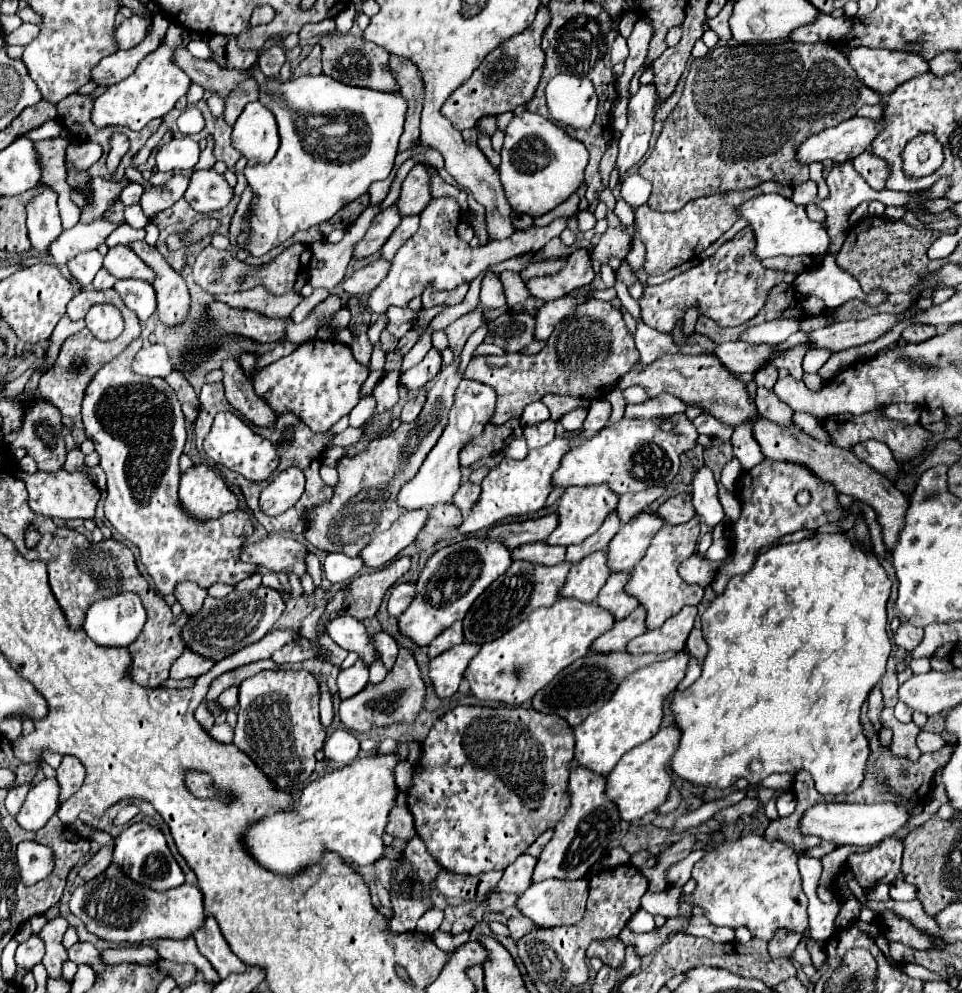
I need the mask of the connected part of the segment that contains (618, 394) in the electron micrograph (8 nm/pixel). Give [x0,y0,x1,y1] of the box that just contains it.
[606,388,627,423]

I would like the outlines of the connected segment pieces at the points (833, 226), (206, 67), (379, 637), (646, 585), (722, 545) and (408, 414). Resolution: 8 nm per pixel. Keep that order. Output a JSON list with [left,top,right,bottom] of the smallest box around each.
[[817,161,913,255],[175,47,251,97],[375,631,399,671],[625,517,703,629],[705,519,729,563],[399,395,425,423]]

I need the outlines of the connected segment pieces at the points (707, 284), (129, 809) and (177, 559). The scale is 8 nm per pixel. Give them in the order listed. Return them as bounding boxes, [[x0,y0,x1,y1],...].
[[639,227,798,331],[114,804,140,825],[81,337,257,595]]

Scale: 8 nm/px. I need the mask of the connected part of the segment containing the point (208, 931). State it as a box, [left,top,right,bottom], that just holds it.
[193,915,247,977]

